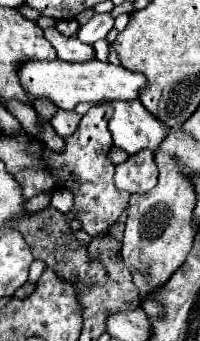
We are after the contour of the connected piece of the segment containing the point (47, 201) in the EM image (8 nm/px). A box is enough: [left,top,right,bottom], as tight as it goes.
[29,193,51,213]

